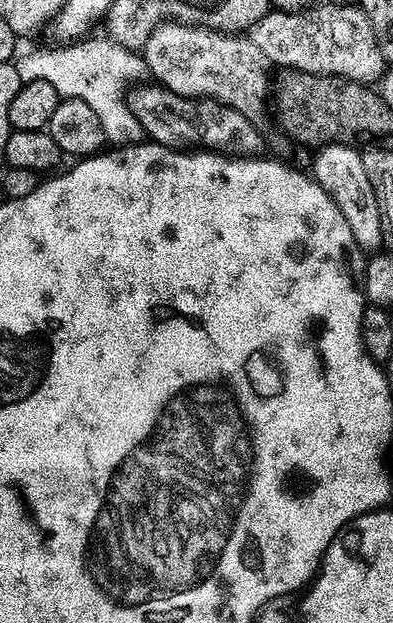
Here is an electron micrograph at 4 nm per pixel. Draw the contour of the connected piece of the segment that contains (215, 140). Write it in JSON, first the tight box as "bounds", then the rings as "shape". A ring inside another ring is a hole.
{"bounds":[128,85,267,159],"shape":[[[142,85],[135,86],[135,91],[133,88],[129,92],[128,102],[134,116],[140,121],[143,132],[153,142],[175,149],[212,151],[219,155],[229,155],[235,159],[257,159],[267,154],[266,139],[258,132],[260,130],[259,124],[252,122],[248,117],[237,112],[236,109],[212,99],[180,96],[161,85],[153,85],[154,87],[140,86]]]}

